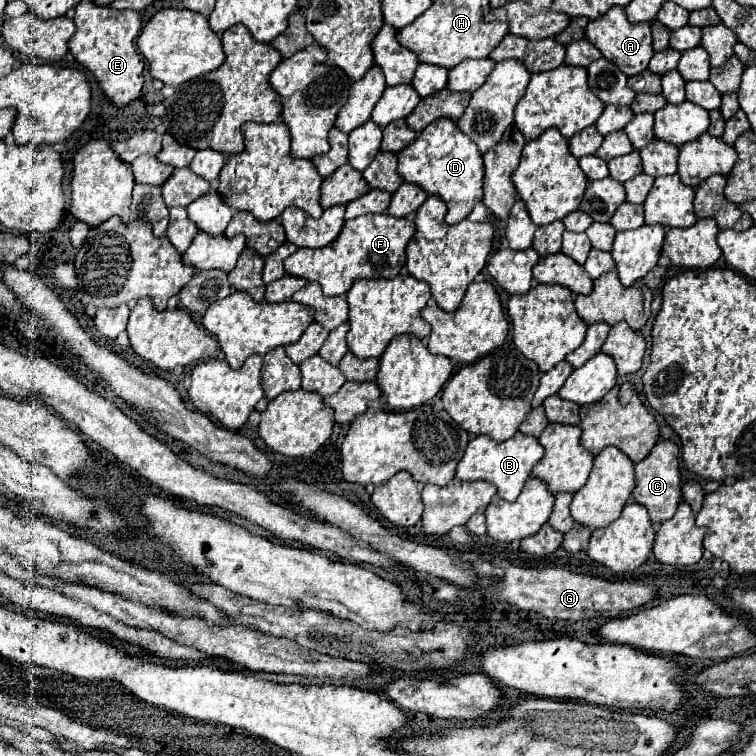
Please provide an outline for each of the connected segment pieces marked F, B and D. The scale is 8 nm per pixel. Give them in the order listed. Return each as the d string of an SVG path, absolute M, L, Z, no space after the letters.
M364 214L348 220L340 236L324 248L298 248L284 260L284 268L292 276L314 280L326 296L346 294L356 278L394 278L406 262L406 244L416 232L412 218L394 218L384 214Z
M516 432L506 442L496 442L488 436L476 436L474 440L470 440L464 452L464 458L456 466L456 478L494 482L498 488L498 494L504 500L512 502L522 492L526 480L532 476L532 468L540 462L542 456L544 456L544 446L538 442L538 438L522 434L522 432Z
M438 118L428 128L424 128L418 138L398 152L398 174L406 182L422 186L428 194L440 196L446 206L446 222L458 224L464 220L476 202L482 200L484 182L484 160L478 146L456 126L450 118Z

